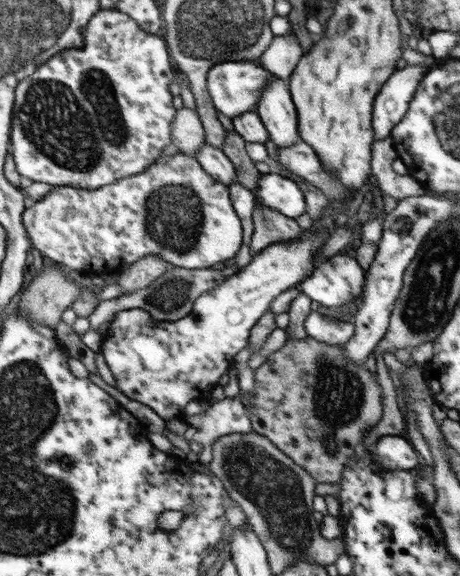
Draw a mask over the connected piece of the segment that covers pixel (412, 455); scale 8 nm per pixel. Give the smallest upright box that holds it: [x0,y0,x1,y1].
[374,436,418,469]

